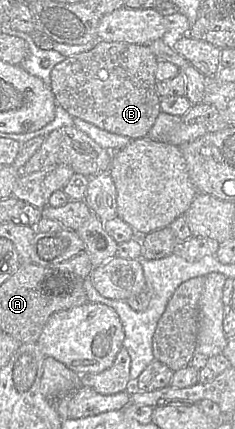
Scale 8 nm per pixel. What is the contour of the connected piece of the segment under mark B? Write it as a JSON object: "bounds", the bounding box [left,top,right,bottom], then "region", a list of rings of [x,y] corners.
{"bounds":[50,40,161,140],"region":[[[98,40],[91,50],[72,55],[70,57],[66,57],[62,62],[55,65],[51,71],[50,87],[56,99],[57,105],[64,108],[73,118],[80,118],[108,132],[127,136],[131,140],[140,139],[148,135],[148,132],[154,125],[156,118],[161,112],[161,97],[157,93],[157,80],[155,77],[157,63],[157,57],[152,53],[152,51],[149,49],[147,45],[131,44],[128,42],[107,42],[103,40]]]}

